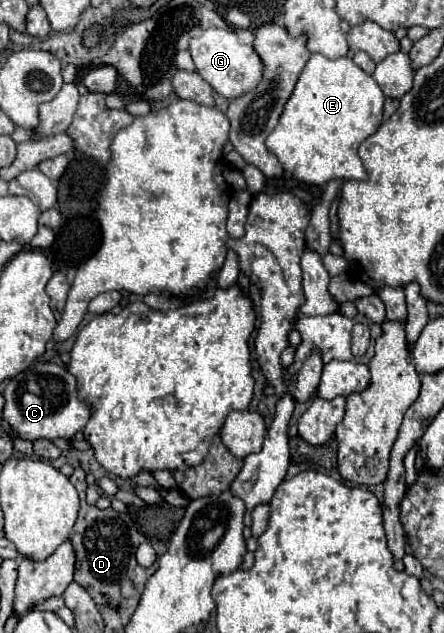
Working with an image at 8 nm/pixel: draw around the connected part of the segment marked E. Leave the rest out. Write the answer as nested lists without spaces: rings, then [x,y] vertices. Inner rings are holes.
[[[313,54],[285,104],[277,128],[267,138],[267,148],[287,172],[307,184],[321,186],[331,180],[365,180],[367,174],[357,148],[381,126],[383,102],[385,94],[379,84],[351,58],[329,60]]]

